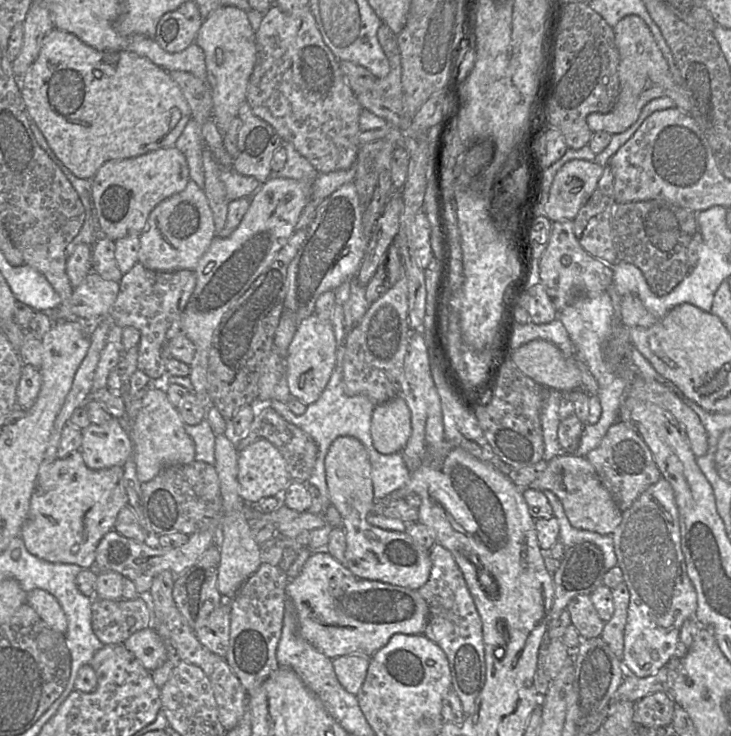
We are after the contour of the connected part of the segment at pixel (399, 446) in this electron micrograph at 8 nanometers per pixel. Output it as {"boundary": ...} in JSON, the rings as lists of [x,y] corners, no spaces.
{"boundary":[[[401,395],[375,406],[370,433],[379,453],[388,455],[401,452],[411,431],[411,412]]]}

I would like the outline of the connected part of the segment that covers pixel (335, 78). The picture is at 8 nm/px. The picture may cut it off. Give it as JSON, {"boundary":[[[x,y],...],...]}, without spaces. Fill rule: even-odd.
{"boundary":[[[274,4],[263,14],[255,37],[257,59],[246,93],[252,112],[270,124],[283,141],[290,142],[319,173],[349,169],[360,148],[359,116],[363,108],[340,70],[340,60],[324,43],[311,10],[287,14]]]}

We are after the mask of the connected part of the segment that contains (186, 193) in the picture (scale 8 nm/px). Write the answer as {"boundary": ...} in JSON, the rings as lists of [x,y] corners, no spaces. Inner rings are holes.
{"boundary":[[[190,179],[183,191],[160,202],[149,214],[146,228],[140,234],[138,262],[151,271],[169,272],[194,270],[214,237],[215,227],[213,215],[206,195],[204,191]]]}

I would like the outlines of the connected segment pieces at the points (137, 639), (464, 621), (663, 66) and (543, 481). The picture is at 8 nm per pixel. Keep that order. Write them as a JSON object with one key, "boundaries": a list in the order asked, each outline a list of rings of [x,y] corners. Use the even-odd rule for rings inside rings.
{"boundaries":[[[[152,626],[134,633],[123,644],[150,672],[169,658],[168,644]]],[[[436,542],[431,547],[429,551],[429,556],[431,560],[431,570],[430,570],[429,579],[425,583],[425,585],[423,585],[421,588],[418,589],[419,594],[424,598],[424,600],[427,603],[428,613],[429,613],[428,622],[423,635],[426,636],[431,641],[433,641],[434,643],[436,643],[445,653],[449,662],[450,671],[451,671],[452,689],[455,691],[455,693],[458,695],[461,701],[462,709],[463,709],[463,712],[465,713],[465,718],[466,718],[466,715],[471,714],[473,712],[475,700],[479,695],[479,693],[481,692],[486,680],[486,664],[485,664],[485,650],[484,650],[483,633],[482,633],[482,620],[476,609],[473,597],[468,589],[463,573],[460,570],[459,566],[457,565],[453,554],[448,549],[444,548],[442,545]]],[[[637,15],[623,17],[614,27],[615,44],[618,49],[618,76],[620,91],[615,105],[607,113],[588,115],[587,123],[593,132],[605,131],[611,135],[626,131],[638,119],[643,107],[652,99],[668,96],[683,112],[690,114],[691,102],[685,90],[677,84],[670,72],[667,60],[659,49],[651,30]]],[[[559,453],[547,462],[546,469],[528,488],[552,491],[560,499],[567,518],[576,528],[608,535],[622,520],[622,511],[586,456]]]]}

